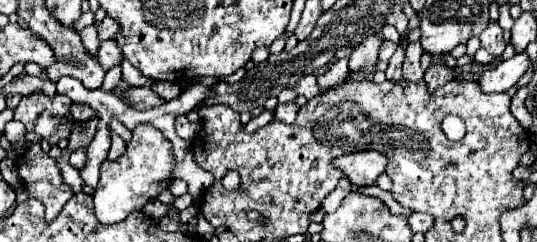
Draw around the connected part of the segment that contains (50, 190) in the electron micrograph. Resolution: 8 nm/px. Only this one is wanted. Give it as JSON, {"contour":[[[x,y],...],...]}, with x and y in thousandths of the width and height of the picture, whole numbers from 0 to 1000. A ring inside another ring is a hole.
{"contour":[[[61,583],[47,632],[32,649],[32,674],[43,781],[54,814],[73,822],[84,847],[84,913],[95,921],[117,864],[117,839],[132,822],[136,781],[117,756],[106,665],[95,657],[69,583]]]}

